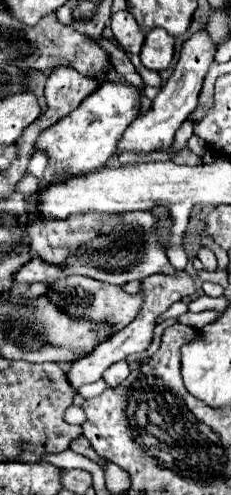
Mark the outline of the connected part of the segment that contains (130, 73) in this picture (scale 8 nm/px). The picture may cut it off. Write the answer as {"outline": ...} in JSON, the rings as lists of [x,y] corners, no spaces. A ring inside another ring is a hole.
{"outline":[[[100,37],[100,45],[104,45],[104,49],[108,51],[114,69],[116,69],[130,85],[136,85],[136,89],[138,89],[138,87],[142,89],[142,87],[144,87],[144,81],[142,81],[140,73],[136,71],[136,67],[132,65],[132,61],[128,59],[128,55],[122,53],[120,49],[116,49],[116,47],[114,47],[108,39],[104,39],[104,37]]]}

